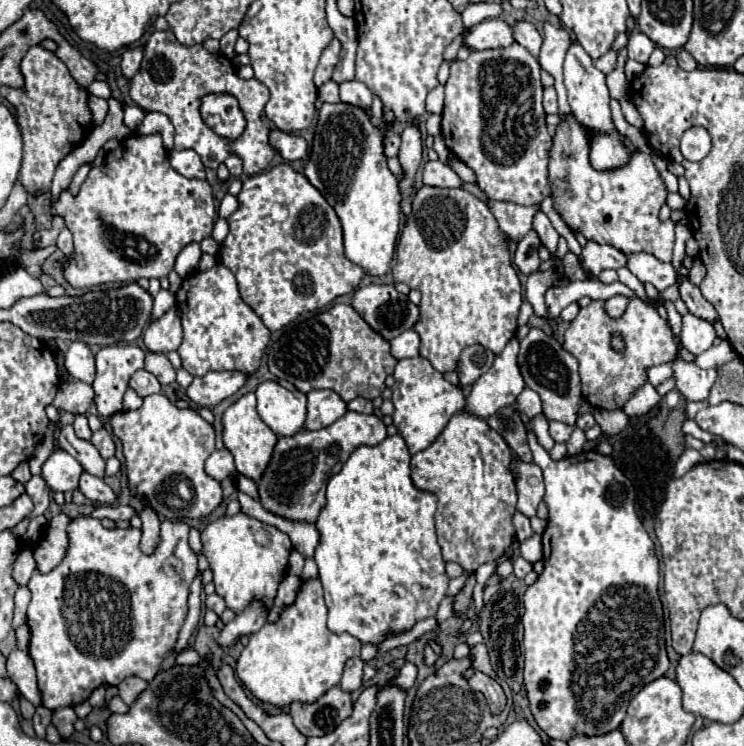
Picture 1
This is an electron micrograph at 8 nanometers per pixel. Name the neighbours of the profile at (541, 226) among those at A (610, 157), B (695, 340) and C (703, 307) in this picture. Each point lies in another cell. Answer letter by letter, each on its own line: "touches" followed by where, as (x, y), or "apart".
A: apart
B: apart
C: apart

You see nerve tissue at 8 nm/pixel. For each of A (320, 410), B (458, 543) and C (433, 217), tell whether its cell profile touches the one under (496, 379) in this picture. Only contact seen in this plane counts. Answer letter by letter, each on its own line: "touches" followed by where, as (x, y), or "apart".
A: apart
B: touches (475, 415)
C: touches (505, 345)

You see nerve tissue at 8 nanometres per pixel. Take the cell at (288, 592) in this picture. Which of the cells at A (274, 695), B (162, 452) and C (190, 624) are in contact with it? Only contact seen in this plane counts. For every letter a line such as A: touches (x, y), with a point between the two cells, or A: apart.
A: touches (288, 606)
B: apart
C: apart

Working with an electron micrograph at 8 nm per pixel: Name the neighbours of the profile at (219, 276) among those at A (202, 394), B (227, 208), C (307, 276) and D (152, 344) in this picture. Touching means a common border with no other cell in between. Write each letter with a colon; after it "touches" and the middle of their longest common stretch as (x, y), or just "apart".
A: touches (223, 370)
B: apart
C: touches (242, 298)
D: touches (181, 326)

